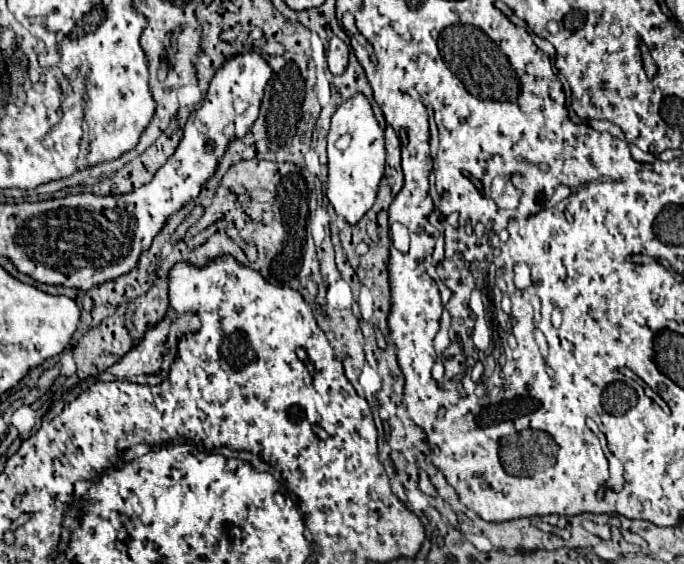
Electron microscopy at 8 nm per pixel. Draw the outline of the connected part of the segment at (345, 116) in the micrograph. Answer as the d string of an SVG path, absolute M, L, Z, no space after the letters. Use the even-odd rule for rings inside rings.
M358 94L346 100L332 116L332 126L328 132L326 196L334 206L336 214L344 218L344 222L356 226L360 218L372 208L382 178L384 178L384 132L374 118L368 98ZM344 134L350 136L350 146L346 150L338 150L334 144Z

